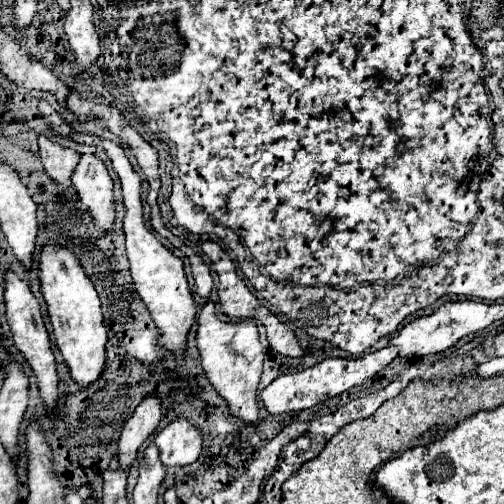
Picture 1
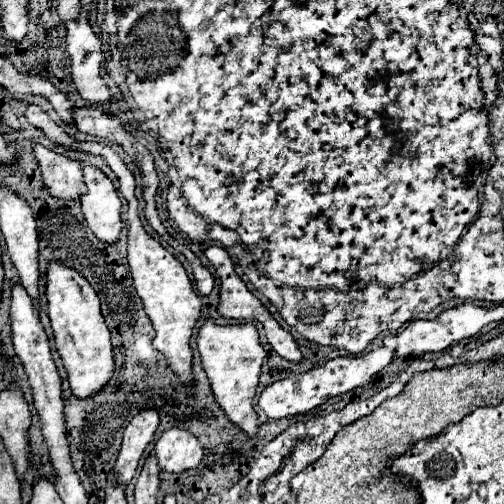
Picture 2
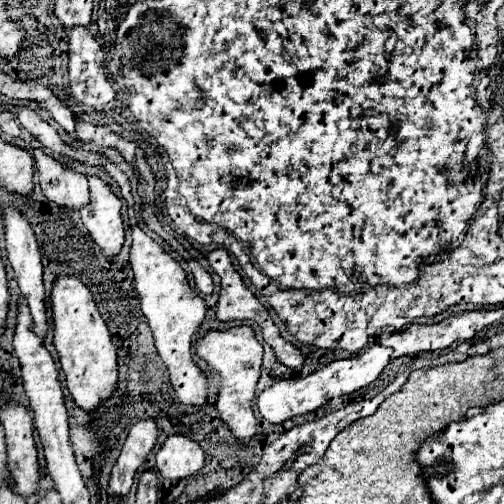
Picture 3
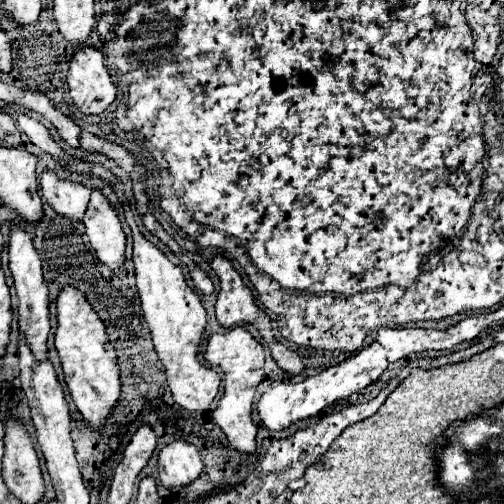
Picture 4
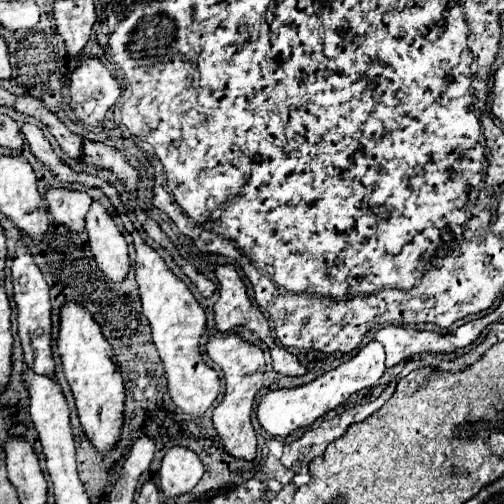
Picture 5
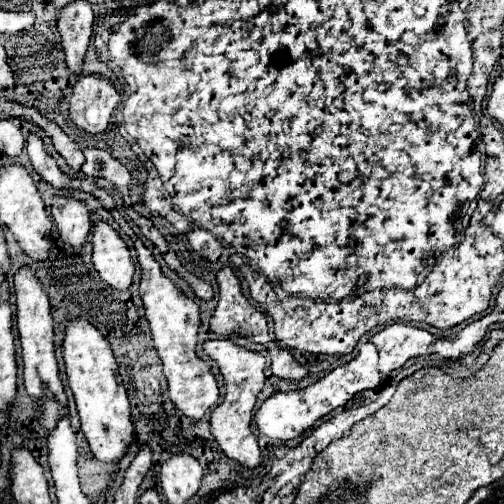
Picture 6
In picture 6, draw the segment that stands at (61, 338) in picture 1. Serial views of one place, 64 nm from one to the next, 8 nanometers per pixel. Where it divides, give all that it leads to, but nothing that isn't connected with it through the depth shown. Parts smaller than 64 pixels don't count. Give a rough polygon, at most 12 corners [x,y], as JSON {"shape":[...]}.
{"shape":[[82,316],[62,356],[92,454],[118,462],[130,402],[108,340]]}

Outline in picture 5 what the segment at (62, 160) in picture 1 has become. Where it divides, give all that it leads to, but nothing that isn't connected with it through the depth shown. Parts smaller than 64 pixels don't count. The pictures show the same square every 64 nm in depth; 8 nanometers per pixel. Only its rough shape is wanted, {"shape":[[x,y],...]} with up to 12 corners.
{"shape":[[46,186],[56,222],[76,232],[92,202],[86,192]]}

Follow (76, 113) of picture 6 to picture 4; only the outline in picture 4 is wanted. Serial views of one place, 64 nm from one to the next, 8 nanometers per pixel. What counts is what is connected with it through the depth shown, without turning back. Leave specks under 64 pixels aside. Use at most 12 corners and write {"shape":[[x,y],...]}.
{"shape":[[78,46],[68,70],[74,106],[100,114],[116,86],[96,46]]}

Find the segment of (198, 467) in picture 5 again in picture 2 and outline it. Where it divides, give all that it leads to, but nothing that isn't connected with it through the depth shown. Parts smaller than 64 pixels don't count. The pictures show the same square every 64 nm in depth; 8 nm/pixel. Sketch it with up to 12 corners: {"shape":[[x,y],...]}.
{"shape":[[168,428],[154,444],[166,472],[196,468],[202,444],[184,428]]}

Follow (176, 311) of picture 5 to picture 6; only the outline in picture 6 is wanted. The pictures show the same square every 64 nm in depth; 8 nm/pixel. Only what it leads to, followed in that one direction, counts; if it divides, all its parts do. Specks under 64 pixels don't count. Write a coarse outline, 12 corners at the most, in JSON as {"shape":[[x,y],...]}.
{"shape":[[142,244],[140,298],[170,400],[188,418],[218,402],[196,356],[200,308]]}

